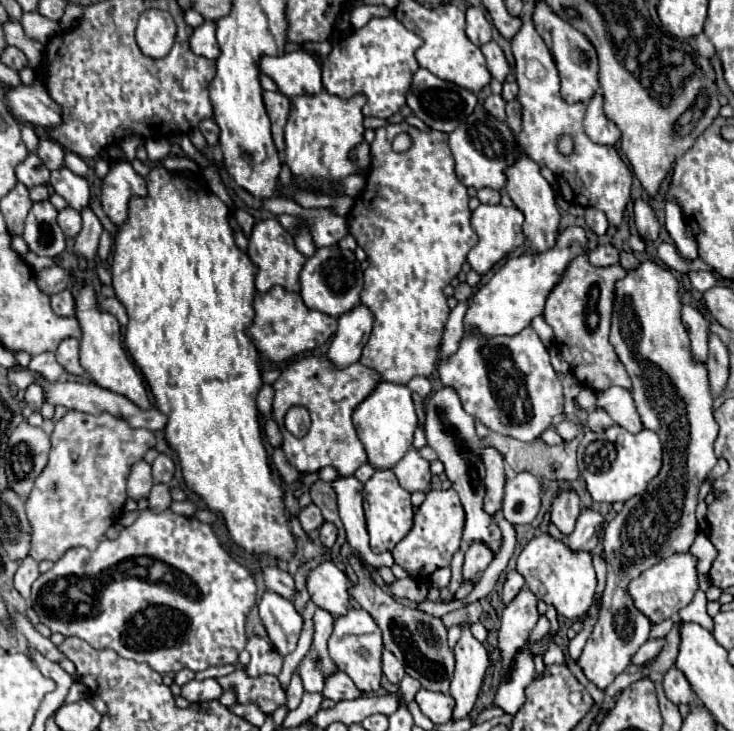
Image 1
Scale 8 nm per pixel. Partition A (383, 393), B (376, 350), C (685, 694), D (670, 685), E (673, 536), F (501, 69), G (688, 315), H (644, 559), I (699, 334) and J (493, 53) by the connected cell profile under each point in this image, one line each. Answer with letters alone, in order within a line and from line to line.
A
B
C D
E H
F J
G I

